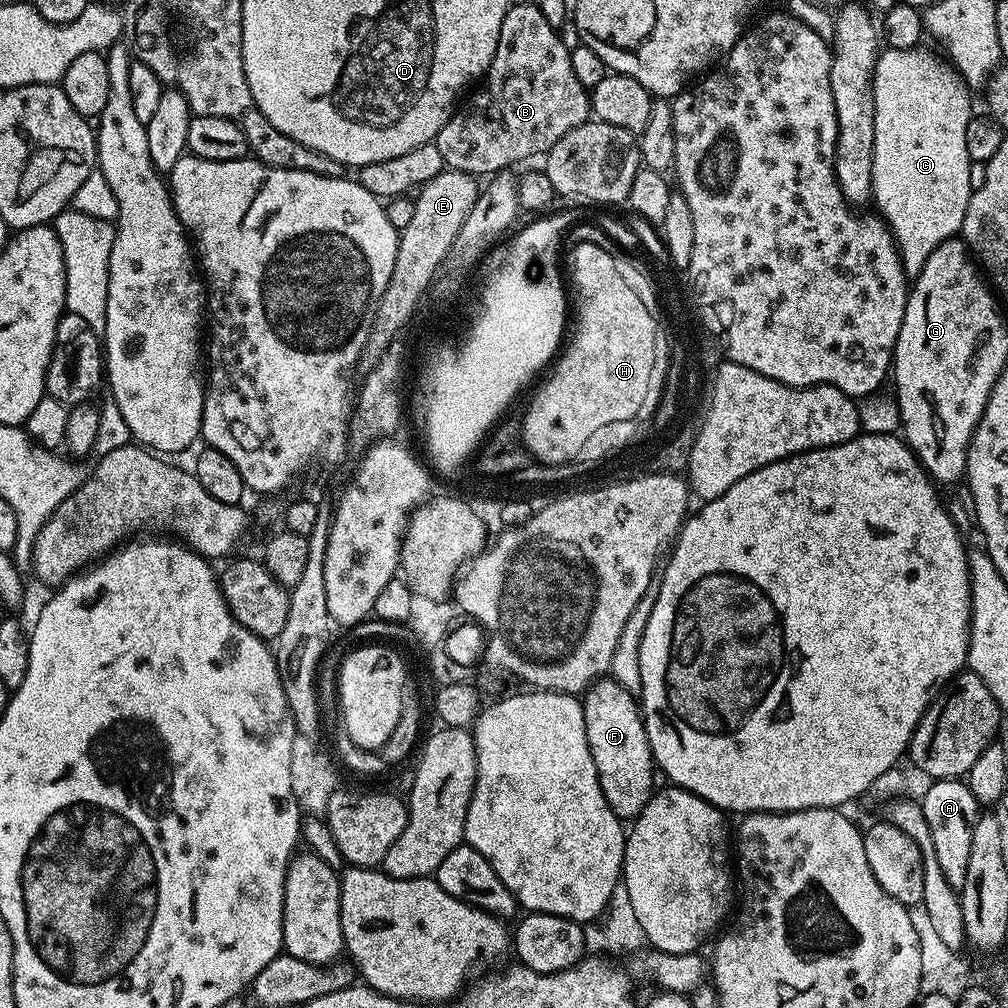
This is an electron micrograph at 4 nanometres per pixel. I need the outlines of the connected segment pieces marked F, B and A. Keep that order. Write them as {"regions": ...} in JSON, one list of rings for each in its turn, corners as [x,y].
{"regions":[[[[601,678],[593,682],[587,692],[583,693],[582,703],[586,738],[590,754],[594,758],[594,766],[598,770],[602,794],[606,794],[606,802],[616,816],[634,818],[646,806],[654,791],[654,761],[637,697],[631,696],[618,681]]],[[[535,2],[513,3],[506,10],[502,18],[502,30],[498,34],[498,46],[482,77],[480,90],[475,92],[470,107],[455,111],[436,135],[434,143],[441,151],[445,167],[451,171],[488,178],[511,169],[511,164],[520,164],[531,156],[543,157],[552,149],[554,142],[558,142],[558,138],[588,123],[592,111],[590,92],[582,86],[582,82],[578,82],[578,78],[574,78],[574,66],[570,66],[570,48],[564,45],[560,35],[557,29],[550,26],[550,22],[546,22],[546,18],[542,18],[542,10]]],[[[963,779],[938,780],[929,785],[919,803],[926,816],[927,825],[930,826],[938,867],[946,877],[946,882],[959,890],[966,882],[966,866],[970,863],[970,834],[973,824],[976,823],[978,805]]]]}

